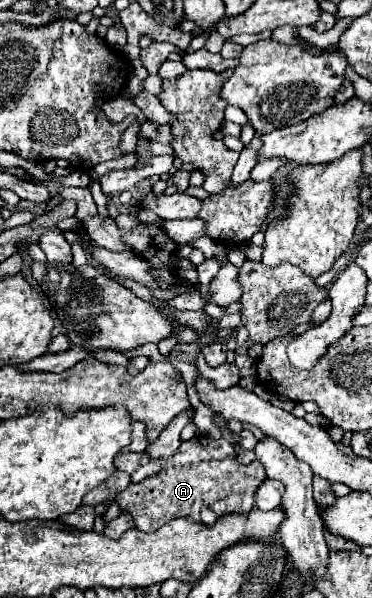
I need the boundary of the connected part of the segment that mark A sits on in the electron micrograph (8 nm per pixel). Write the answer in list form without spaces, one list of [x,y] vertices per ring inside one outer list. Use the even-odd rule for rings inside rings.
[[[197,435],[191,441],[183,441],[179,451],[167,459],[167,463],[159,469],[159,473],[143,479],[141,483],[131,483],[123,493],[117,495],[117,505],[121,511],[127,511],[135,519],[135,527],[141,531],[157,531],[165,523],[177,517],[191,517],[195,523],[201,523],[201,509],[209,507],[217,517],[229,515],[229,513],[247,513],[253,509],[255,503],[255,491],[259,483],[265,481],[265,467],[259,461],[253,461],[249,465],[241,465],[235,459],[235,449],[227,439],[211,439],[207,435]]]

